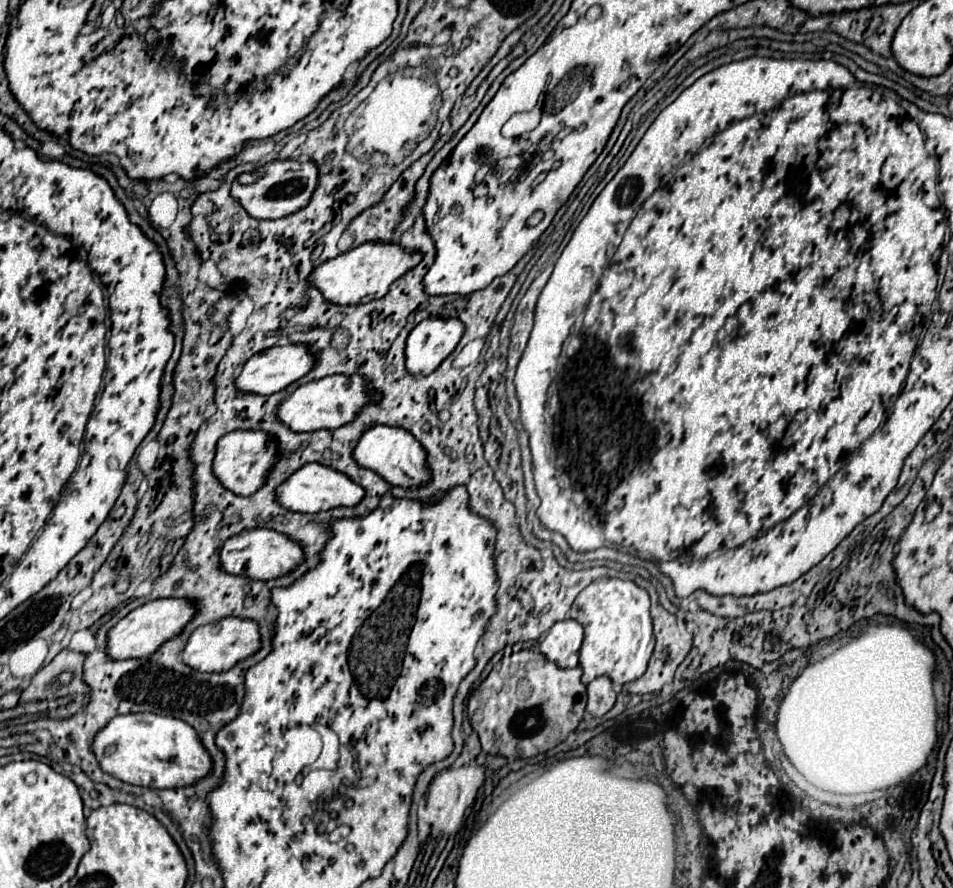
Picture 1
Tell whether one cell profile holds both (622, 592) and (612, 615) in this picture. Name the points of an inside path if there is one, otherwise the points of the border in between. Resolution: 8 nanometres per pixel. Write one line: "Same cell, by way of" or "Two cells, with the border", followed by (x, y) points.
Same cell, by way of (621, 601)

